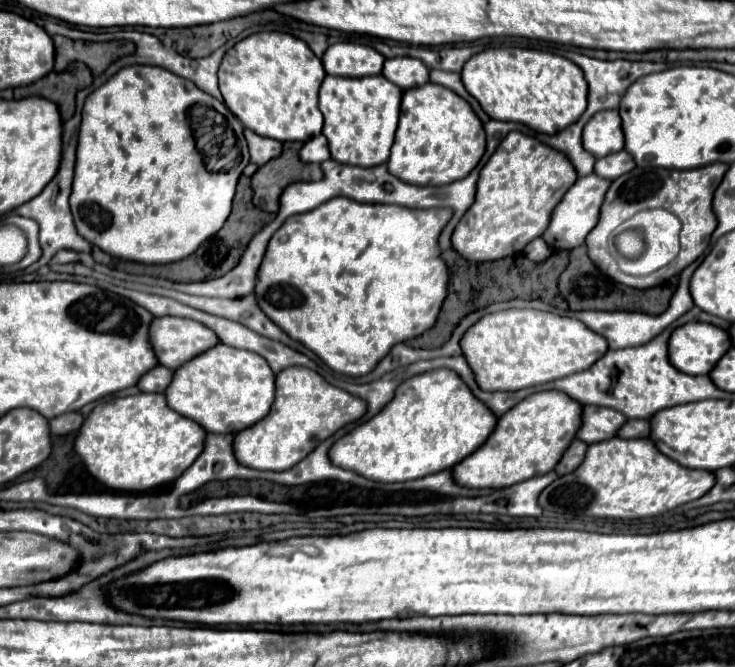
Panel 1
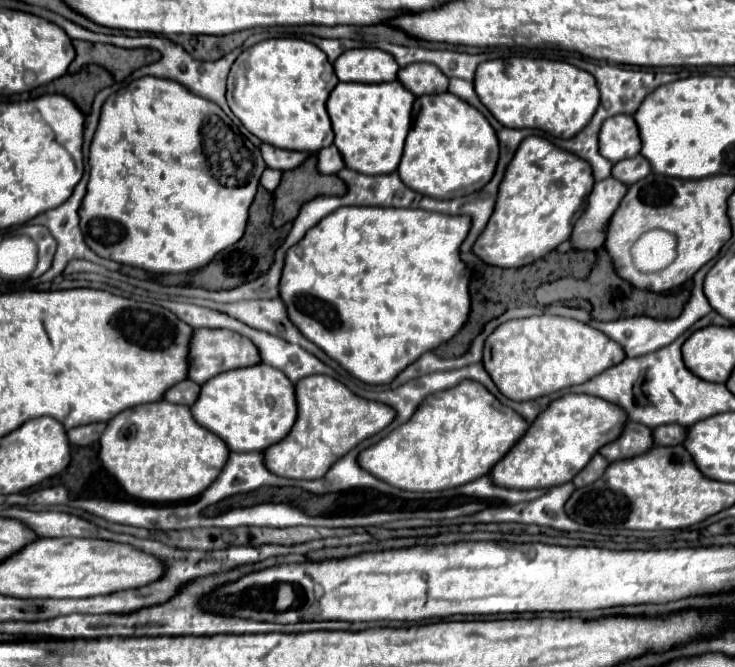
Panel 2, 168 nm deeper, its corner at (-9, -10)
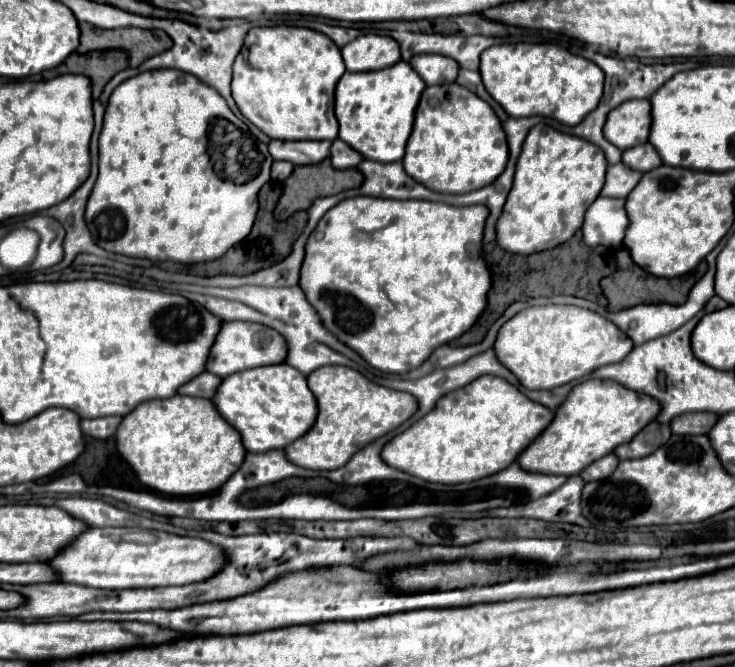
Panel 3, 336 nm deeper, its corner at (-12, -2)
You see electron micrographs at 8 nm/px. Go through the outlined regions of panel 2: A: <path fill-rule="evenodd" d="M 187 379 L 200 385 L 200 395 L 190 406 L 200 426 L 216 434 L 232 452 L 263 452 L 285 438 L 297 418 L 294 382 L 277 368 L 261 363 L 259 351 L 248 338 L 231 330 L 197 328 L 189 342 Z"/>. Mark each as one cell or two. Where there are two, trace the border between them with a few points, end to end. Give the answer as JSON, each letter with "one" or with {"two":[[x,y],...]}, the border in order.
{"A":{"two":[[260,363],[257,362],[244,367],[235,367],[222,371],[199,384]]}}

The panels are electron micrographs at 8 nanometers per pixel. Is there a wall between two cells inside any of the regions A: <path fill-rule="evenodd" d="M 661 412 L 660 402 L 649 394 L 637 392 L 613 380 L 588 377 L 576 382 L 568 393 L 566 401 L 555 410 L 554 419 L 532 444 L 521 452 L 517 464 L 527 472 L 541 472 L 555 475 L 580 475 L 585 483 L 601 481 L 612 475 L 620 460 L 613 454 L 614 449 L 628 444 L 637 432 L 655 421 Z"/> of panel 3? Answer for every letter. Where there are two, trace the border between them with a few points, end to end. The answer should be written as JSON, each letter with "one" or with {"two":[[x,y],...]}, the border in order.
{"A":{"two":[[612,453],[608,452],[596,459],[580,474]]}}

